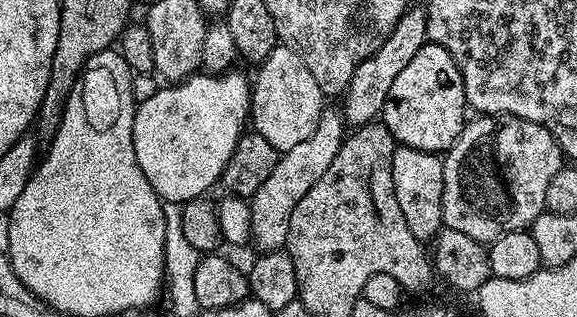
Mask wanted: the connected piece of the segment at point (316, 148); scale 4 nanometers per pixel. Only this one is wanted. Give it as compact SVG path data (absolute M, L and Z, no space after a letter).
M324 109L321 113L321 121L317 121L317 129L313 129L312 135L305 141L293 145L293 149L280 154L277 165L273 165L273 173L257 189L255 195L250 196L251 206L251 236L250 242L255 243L255 251L282 251L287 246L289 237L289 217L293 217L293 209L297 209L297 201L313 189L317 177L329 169L333 157L337 157L337 149L341 149L345 138L345 120L342 110Z

